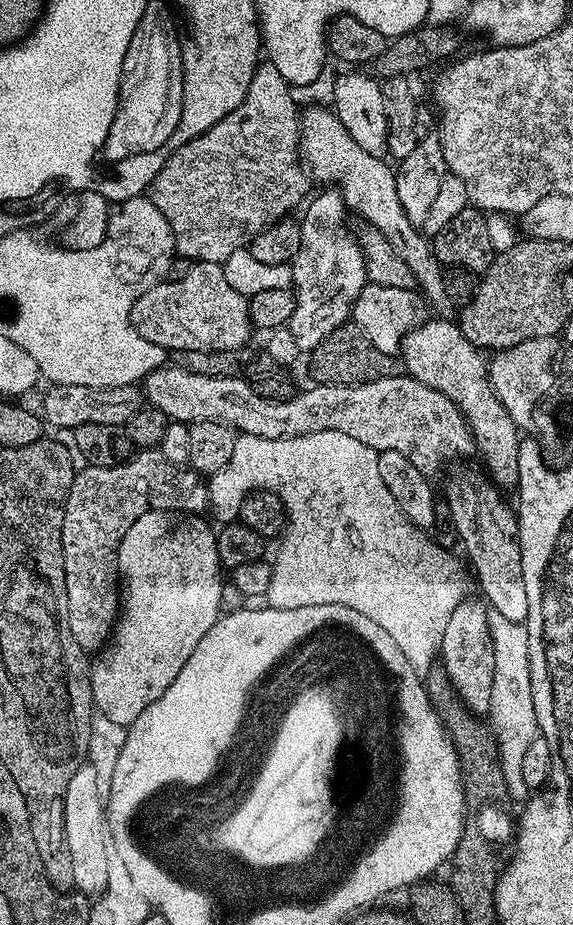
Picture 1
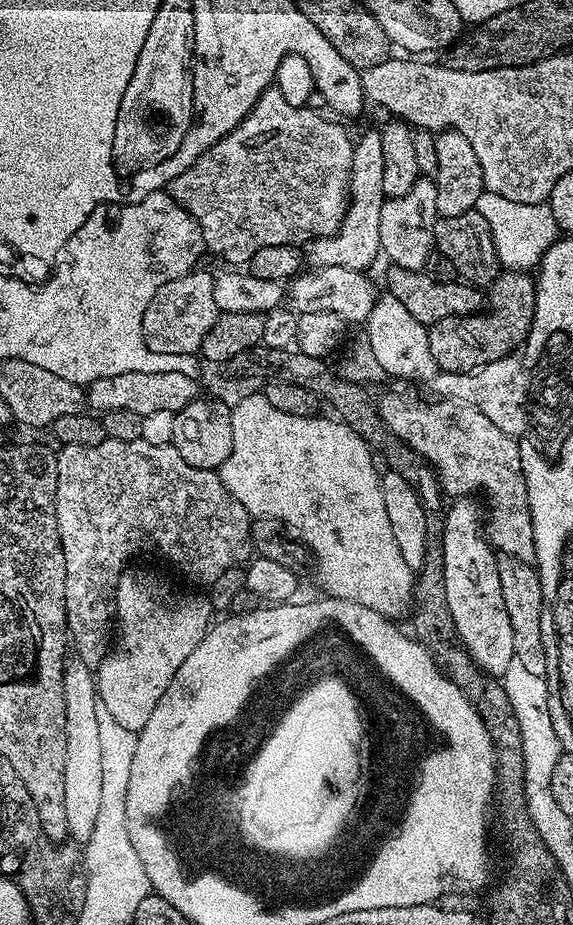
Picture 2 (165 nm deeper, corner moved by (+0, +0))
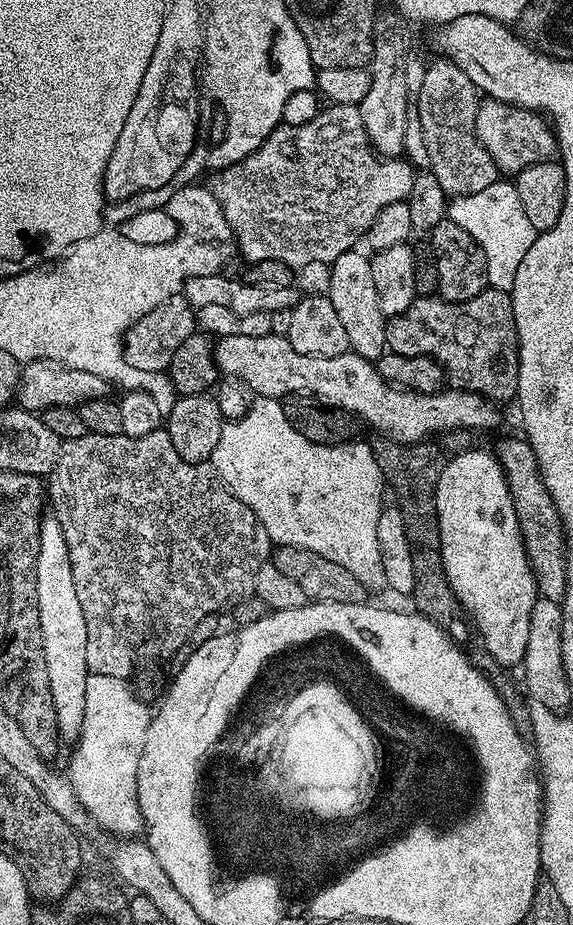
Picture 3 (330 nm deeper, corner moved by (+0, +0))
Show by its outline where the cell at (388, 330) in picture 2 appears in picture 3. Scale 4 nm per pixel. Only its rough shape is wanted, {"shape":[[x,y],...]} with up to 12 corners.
{"shape":[[338,254],[326,295],[349,349],[385,355],[386,317],[371,259]]}

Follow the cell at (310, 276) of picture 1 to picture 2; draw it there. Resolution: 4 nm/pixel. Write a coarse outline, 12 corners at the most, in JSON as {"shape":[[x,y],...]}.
{"shape":[[382,138],[352,145],[344,217],[313,239],[317,269],[364,272],[381,255]]}

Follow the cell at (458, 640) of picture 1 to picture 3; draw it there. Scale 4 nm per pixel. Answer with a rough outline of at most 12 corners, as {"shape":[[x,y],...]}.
{"shape":[[499,459],[440,471],[444,573],[483,651],[523,665],[536,575]]}

